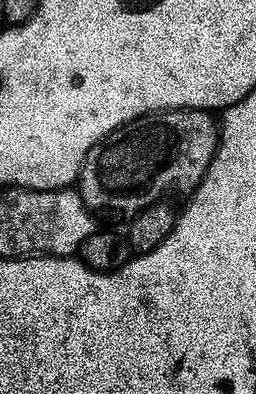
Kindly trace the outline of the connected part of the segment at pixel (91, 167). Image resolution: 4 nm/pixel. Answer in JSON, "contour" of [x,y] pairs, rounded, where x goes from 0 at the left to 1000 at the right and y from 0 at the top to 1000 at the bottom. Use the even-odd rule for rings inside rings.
{"contour":[[[648,277],[449,327],[336,393],[305,487],[379,553],[512,556],[578,520],[645,508],[641,490],[746,492],[813,439],[859,373],[859,320],[805,277]]]}

